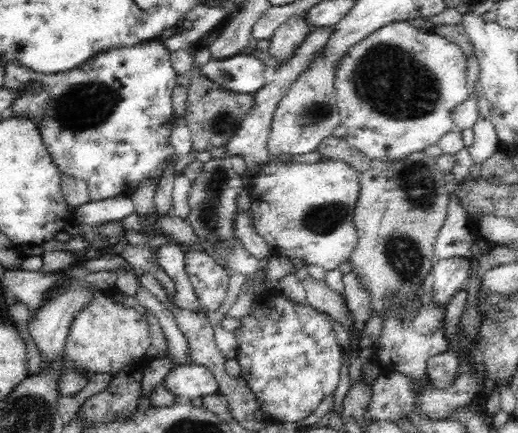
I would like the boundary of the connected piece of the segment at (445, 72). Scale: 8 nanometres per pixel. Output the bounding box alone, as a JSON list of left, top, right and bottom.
[334,20,470,160]

